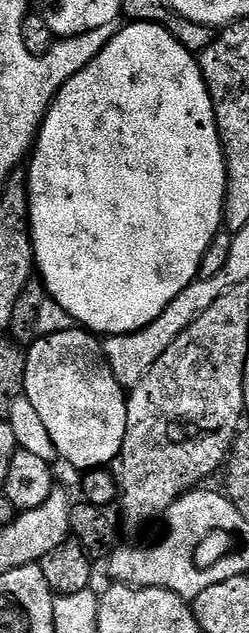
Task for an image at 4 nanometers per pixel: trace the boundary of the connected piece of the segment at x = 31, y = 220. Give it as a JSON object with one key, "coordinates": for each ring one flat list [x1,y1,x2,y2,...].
{"coordinates":[[134,21,123,26,106,43,106,47,82,71,67,81,58,91,48,108,48,114,40,124,40,132,36,135,34,148,27,162,26,180,28,183,28,230,32,236,32,250,36,256,35,272,44,282,47,296,57,301,66,311,70,311,73,322,93,335,109,337,125,337,128,333,136,333,144,329,158,315,186,291,186,287,200,276,202,255,206,255,206,247,221,232,224,225,224,200,228,194,228,172,224,148,220,142,220,132,216,126,216,116,212,106,212,96,204,82,199,60,174,35,170,35,161,25,151,25]]}

